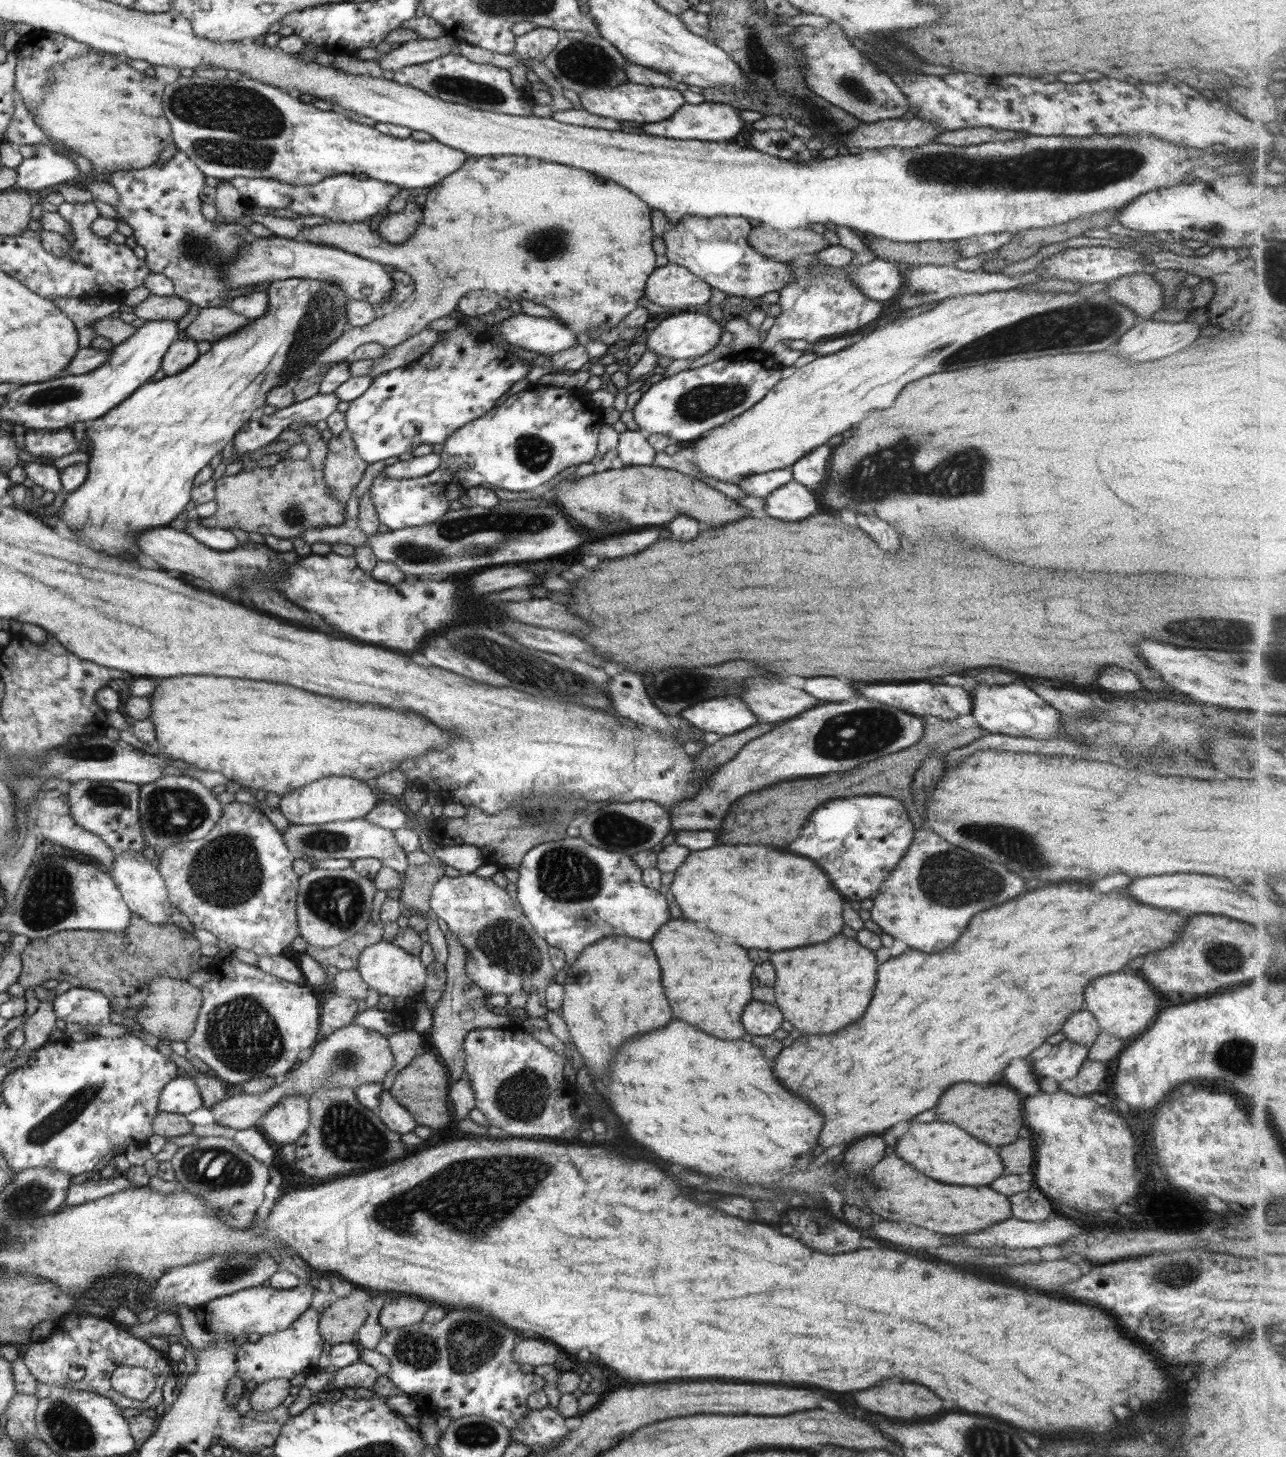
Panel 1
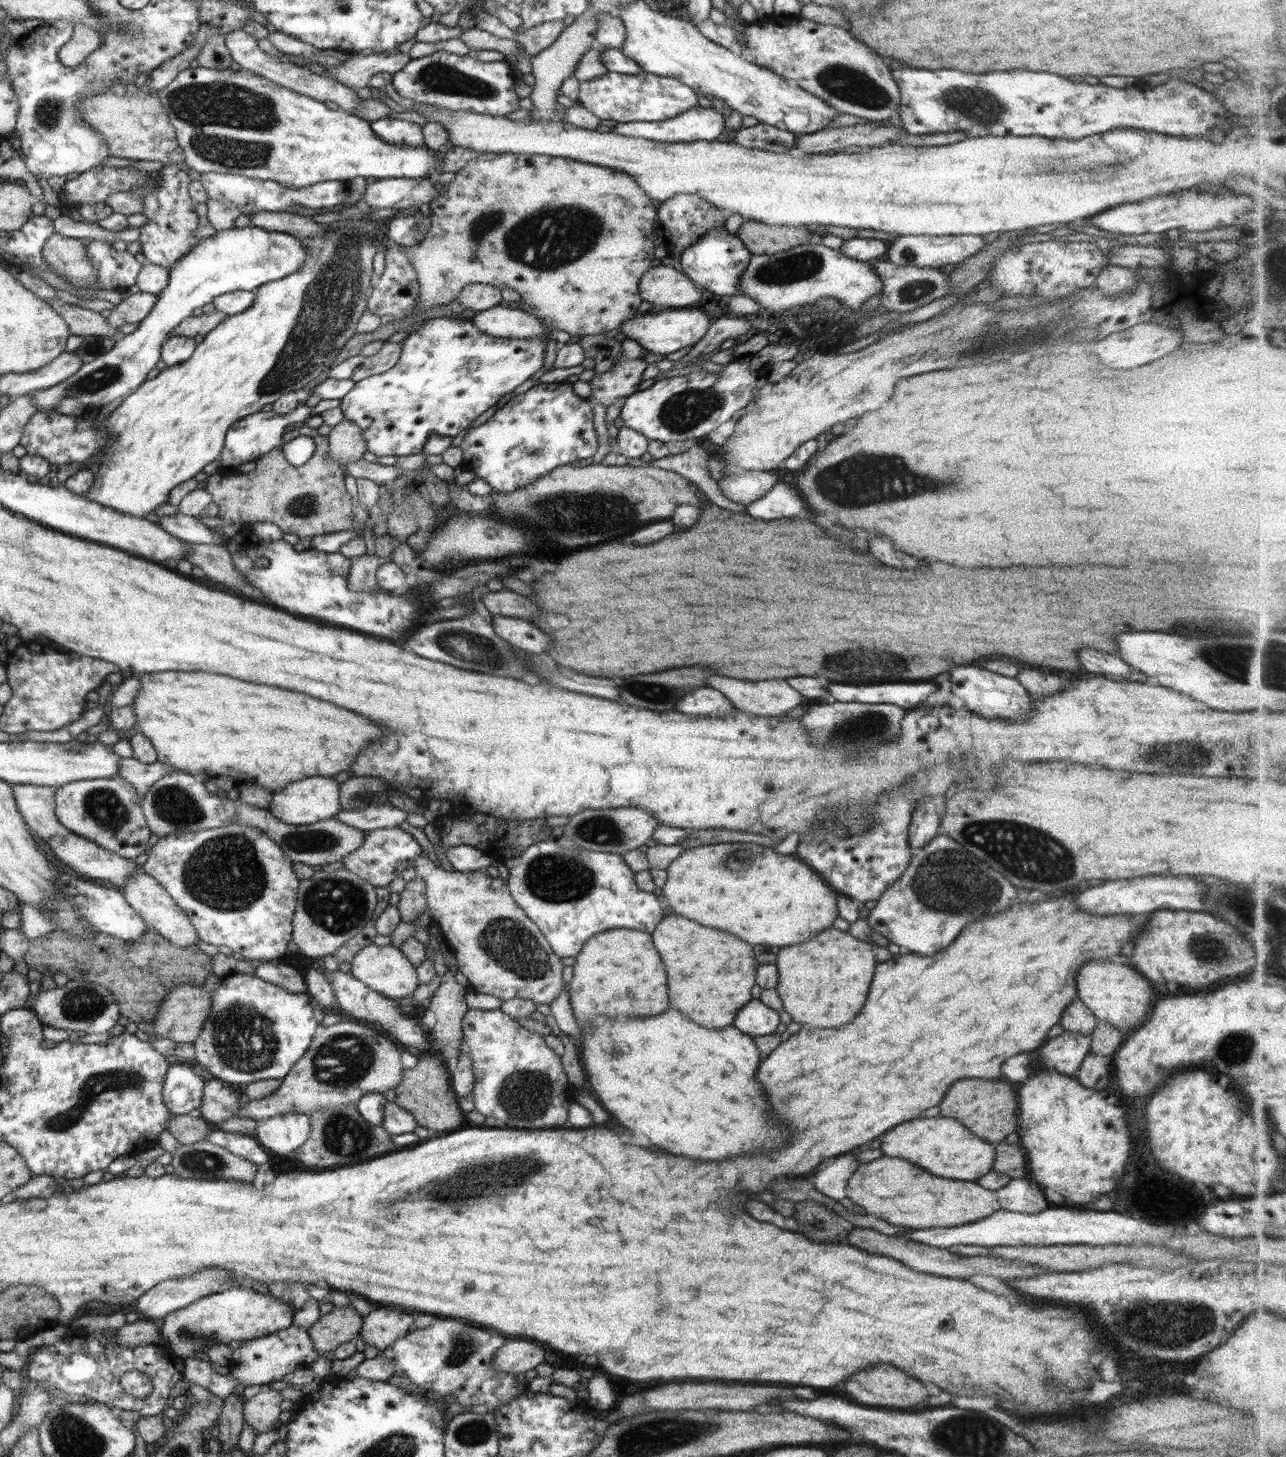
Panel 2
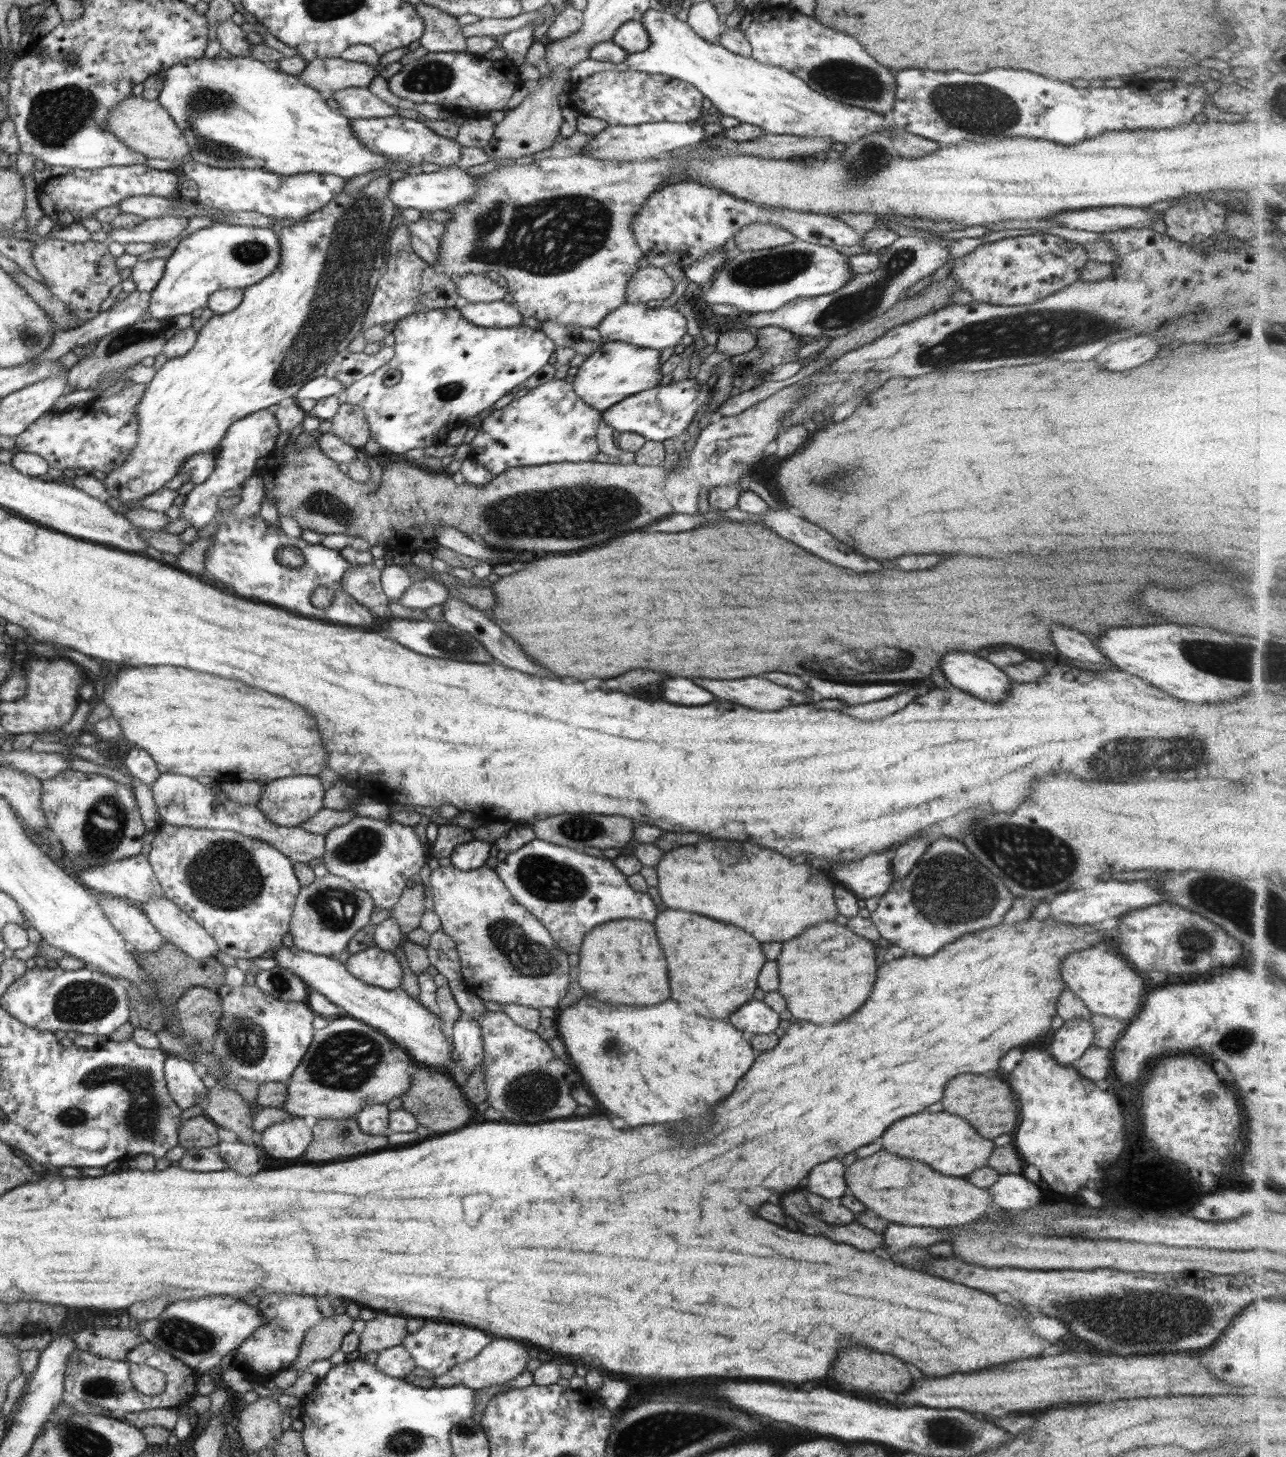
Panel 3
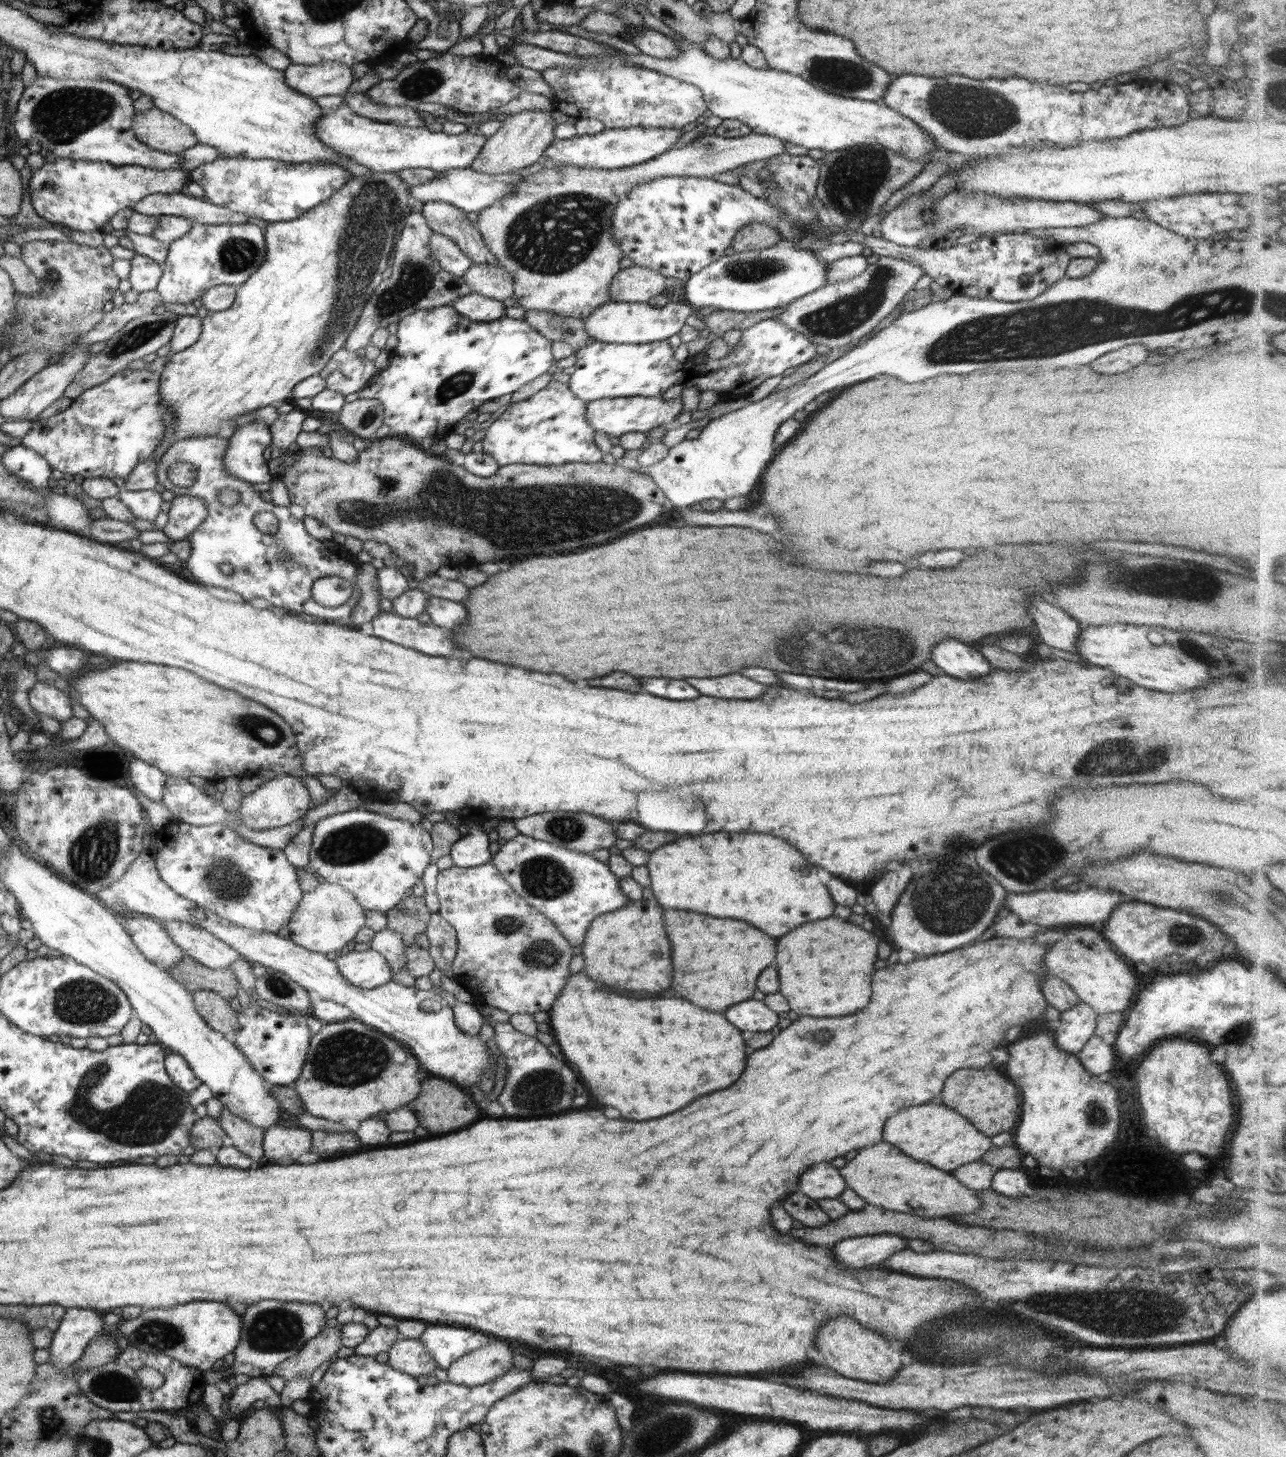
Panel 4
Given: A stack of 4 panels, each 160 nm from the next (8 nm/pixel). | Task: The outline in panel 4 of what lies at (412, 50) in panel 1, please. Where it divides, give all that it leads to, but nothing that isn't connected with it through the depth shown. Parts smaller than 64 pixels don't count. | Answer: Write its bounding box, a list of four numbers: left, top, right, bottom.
[283,62,354,99]

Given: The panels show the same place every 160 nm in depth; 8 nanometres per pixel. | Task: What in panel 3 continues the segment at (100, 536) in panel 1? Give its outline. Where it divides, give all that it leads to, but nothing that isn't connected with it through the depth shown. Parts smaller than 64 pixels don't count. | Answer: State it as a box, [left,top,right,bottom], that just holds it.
[102,175,398,505]

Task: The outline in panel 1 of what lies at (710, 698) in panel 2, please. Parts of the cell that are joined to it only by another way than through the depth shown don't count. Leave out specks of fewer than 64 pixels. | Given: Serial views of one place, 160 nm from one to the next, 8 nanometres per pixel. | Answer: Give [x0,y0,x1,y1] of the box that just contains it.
[679,696,760,736]

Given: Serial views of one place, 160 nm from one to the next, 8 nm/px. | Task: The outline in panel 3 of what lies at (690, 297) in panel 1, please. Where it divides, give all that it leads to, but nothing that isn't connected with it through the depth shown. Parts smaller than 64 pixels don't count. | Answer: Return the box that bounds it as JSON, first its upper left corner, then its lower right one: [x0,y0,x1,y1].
[626,266,674,303]

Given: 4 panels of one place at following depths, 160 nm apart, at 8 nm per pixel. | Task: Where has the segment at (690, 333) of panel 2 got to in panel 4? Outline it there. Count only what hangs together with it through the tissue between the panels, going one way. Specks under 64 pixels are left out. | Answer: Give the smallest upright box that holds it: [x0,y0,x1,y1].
[584,301,694,344]

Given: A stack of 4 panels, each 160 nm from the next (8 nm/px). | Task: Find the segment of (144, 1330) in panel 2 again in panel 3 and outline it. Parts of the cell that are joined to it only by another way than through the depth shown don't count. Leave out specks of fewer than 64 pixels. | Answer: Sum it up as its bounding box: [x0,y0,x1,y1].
[72,1324,144,1361]

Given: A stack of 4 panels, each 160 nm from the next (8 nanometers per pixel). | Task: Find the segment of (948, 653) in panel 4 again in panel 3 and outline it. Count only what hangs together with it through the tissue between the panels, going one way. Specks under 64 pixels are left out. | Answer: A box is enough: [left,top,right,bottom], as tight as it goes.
[940,652,1008,700]

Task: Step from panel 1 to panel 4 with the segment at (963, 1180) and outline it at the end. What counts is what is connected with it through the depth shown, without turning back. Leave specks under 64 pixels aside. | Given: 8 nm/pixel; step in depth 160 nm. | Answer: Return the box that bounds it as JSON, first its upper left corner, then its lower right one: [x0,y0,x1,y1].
[884,1104,993,1172]

